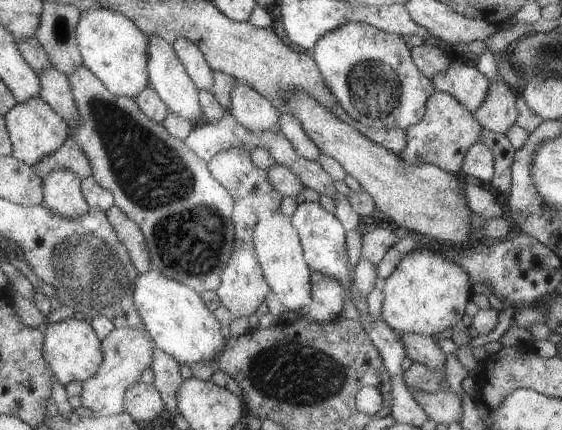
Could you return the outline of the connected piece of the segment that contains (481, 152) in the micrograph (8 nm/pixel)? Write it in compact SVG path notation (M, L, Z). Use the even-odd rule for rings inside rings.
M472 144L464 154L459 176L472 176L482 183L492 182L494 176L492 150L484 144Z

